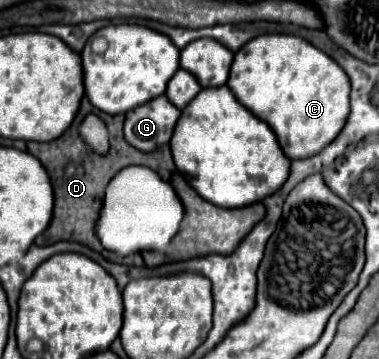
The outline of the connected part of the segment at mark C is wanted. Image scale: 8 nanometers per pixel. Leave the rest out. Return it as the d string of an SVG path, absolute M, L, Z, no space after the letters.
M267 33L247 41L235 53L227 85L233 95L241 103L245 103L245 107L249 107L273 129L281 149L289 159L307 159L311 155L317 155L325 145L335 141L335 137L341 133L343 125L349 119L349 77L341 67L337 67L337 63L333 63L333 59L329 59L327 53L297 35Z

